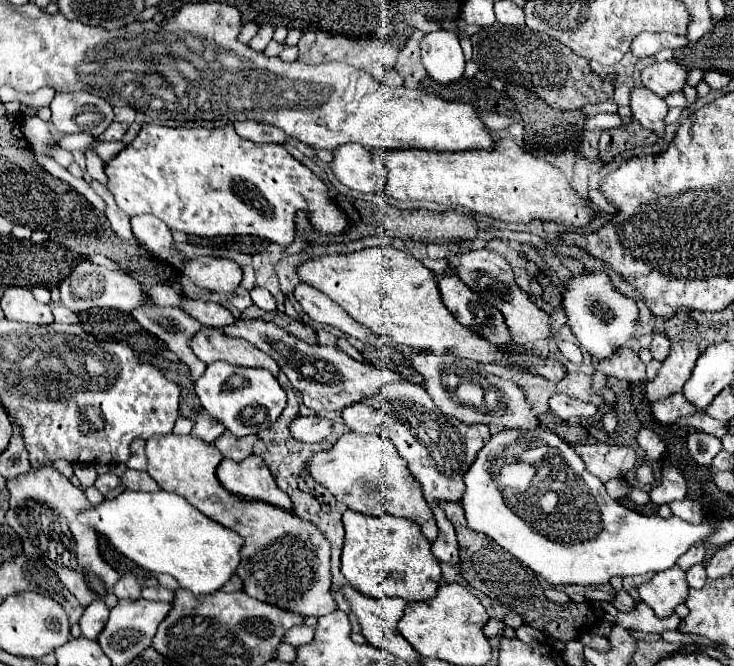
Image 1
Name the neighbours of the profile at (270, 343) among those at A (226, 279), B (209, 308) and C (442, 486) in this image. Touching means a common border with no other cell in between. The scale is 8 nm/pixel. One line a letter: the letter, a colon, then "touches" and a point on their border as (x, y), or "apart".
A: apart
B: touches (230, 324)
C: touches (371, 396)

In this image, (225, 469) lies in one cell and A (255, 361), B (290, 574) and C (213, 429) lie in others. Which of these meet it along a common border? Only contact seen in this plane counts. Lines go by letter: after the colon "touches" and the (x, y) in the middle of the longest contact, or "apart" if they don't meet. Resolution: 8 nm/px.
A: apart
B: touches (244, 499)
C: apart

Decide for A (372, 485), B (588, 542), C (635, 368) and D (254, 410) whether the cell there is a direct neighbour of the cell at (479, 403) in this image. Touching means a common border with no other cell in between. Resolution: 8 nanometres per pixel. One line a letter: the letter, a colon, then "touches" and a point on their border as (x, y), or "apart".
A: apart
B: touches (520, 428)
C: apart
D: apart

